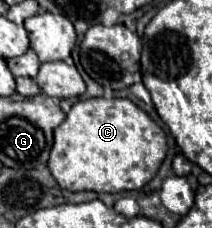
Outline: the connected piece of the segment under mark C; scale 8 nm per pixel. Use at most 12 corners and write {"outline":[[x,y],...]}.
{"outline":[[129,99],[77,101],[55,129],[61,189],[147,185],[163,129]]}

